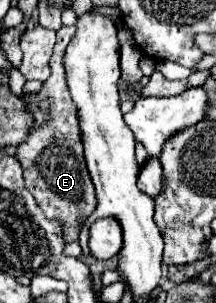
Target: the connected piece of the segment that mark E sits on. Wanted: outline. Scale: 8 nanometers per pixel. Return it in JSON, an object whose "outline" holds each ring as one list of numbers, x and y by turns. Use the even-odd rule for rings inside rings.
{"outline":[[75,25,61,27,57,31,57,43,51,57,51,77,43,83,41,93,27,95,27,109,35,117,35,125,29,131,29,137,17,147,17,159,23,167,23,177,27,189,35,195,39,207,51,219,61,219,65,223,65,241,77,241,81,221,85,221,97,205,95,187,91,183,89,171,85,167,83,143,79,137,79,123,75,103,71,103,71,93,67,91,65,69,63,69,63,51,75,33]]}

